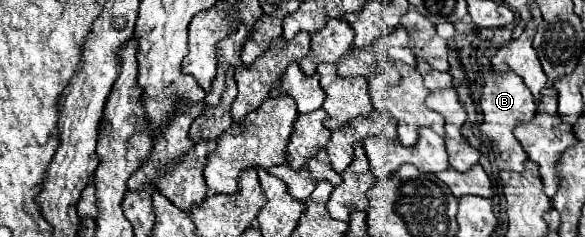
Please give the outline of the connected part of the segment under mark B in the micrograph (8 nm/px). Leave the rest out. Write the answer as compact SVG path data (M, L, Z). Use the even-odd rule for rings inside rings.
M492 67L484 73L484 91L480 97L480 107L482 107L482 123L480 123L480 133L484 137L488 137L488 141L492 143L492 151L496 153L496 165L498 169L506 169L506 171L524 171L524 161L526 161L526 153L522 151L522 145L518 143L518 139L514 137L514 123L518 119L528 121L534 111L536 111L536 103L534 97L530 95L528 87L522 83L522 77L514 75L514 71L504 71L498 73Z

